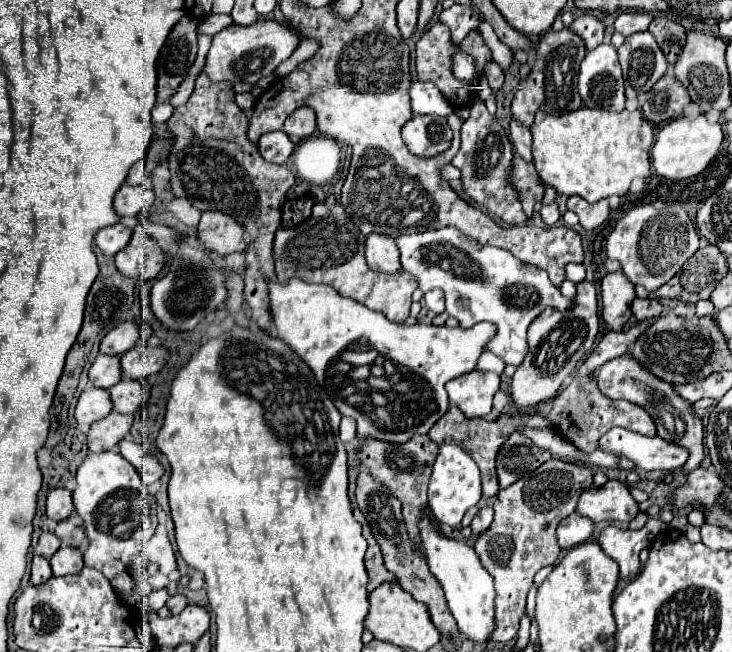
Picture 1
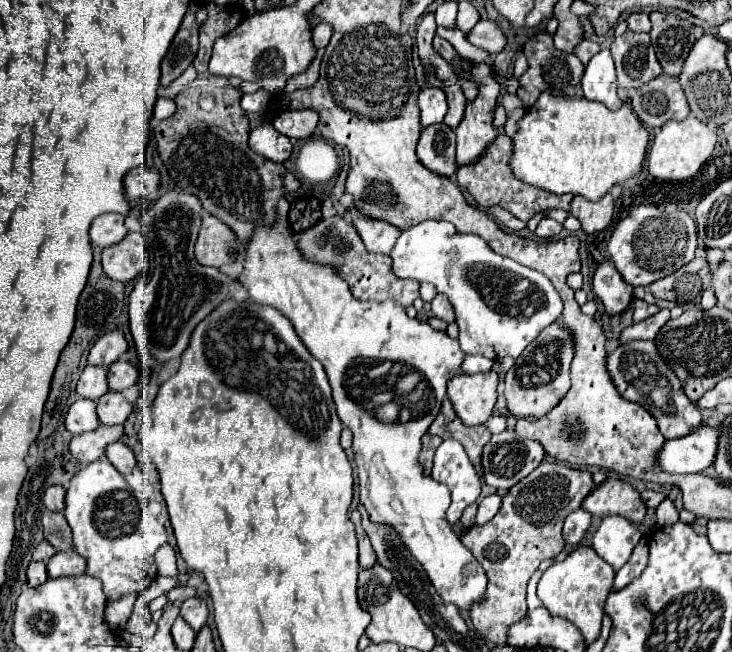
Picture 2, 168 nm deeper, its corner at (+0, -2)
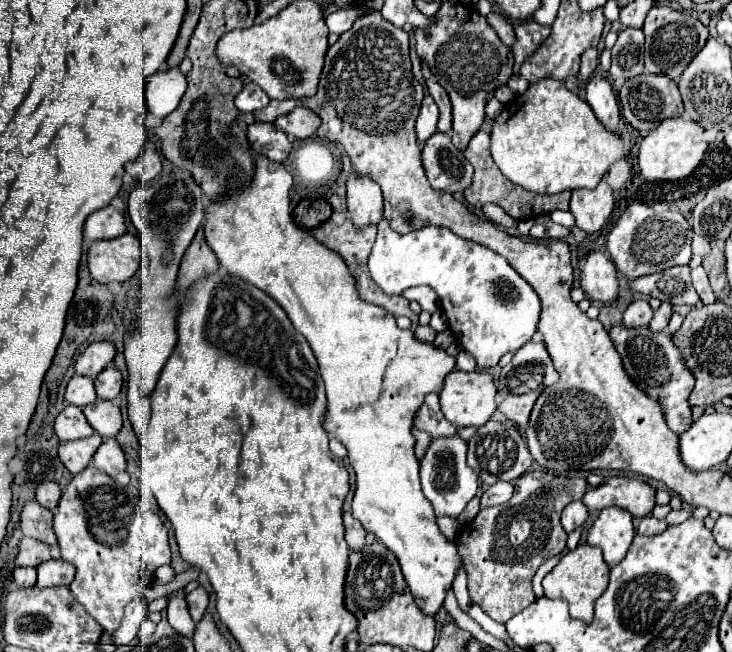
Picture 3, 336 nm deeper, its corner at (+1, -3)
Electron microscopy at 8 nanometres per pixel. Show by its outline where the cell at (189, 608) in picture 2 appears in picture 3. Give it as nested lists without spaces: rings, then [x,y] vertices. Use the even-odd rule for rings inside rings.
[[[198,586],[194,592],[186,594],[186,604],[188,604],[188,610],[190,610],[190,616],[194,622],[200,622],[206,608],[208,608],[208,594],[204,592],[202,586]]]

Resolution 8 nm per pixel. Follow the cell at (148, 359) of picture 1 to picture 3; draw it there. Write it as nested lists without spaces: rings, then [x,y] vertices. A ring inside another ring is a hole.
[[[108,366],[108,368],[104,368],[96,376],[94,384],[96,384],[98,398],[102,398],[102,400],[114,400],[114,398],[118,398],[120,388],[122,388],[122,374],[120,374],[118,368]]]

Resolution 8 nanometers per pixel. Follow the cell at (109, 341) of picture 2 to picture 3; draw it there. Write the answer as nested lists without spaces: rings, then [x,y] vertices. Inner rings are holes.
[[[92,342],[76,360],[74,368],[76,374],[84,374],[90,378],[96,378],[116,356],[116,348],[112,342]]]

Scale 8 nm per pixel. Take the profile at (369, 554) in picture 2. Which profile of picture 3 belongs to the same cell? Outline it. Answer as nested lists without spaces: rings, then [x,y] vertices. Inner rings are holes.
[[[344,512],[344,526],[346,526],[346,542],[348,542],[350,550],[354,550],[354,552],[362,550],[366,544],[366,530],[352,516],[352,512]]]

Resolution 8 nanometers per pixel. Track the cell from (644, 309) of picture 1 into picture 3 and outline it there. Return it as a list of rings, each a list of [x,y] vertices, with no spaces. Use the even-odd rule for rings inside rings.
[[[646,300],[632,302],[624,312],[624,326],[628,326],[628,328],[646,326],[648,320],[652,320],[652,308]]]

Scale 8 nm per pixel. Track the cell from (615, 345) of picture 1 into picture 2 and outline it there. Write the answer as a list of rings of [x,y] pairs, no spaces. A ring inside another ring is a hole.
[[[661,309],[659,313],[655,313],[649,319],[643,319],[631,327],[627,327],[621,333],[621,343],[627,341],[635,341],[635,339],[655,339],[655,335],[659,333],[659,329],[669,321],[669,309]]]

